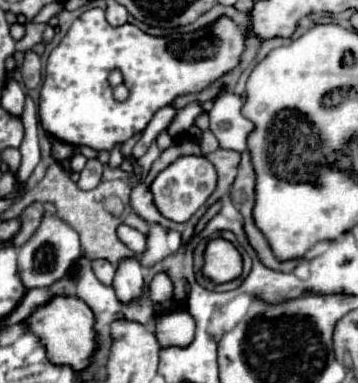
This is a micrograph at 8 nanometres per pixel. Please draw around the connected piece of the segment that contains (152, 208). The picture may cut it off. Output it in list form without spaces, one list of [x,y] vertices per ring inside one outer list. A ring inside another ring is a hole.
[[[145,178],[145,180],[139,182],[139,184],[133,188],[133,192],[131,192],[131,208],[133,208],[145,222],[149,222],[149,224],[161,224],[163,228],[167,228],[167,230],[177,230],[177,232],[181,232],[181,234],[183,234],[187,228],[193,228],[193,226],[197,224],[197,220],[195,220],[197,214],[195,214],[189,222],[185,222],[185,224],[175,224],[175,222],[163,218],[163,216],[157,212],[157,208],[153,202],[153,195],[147,185],[149,182],[151,182],[151,178]]]

